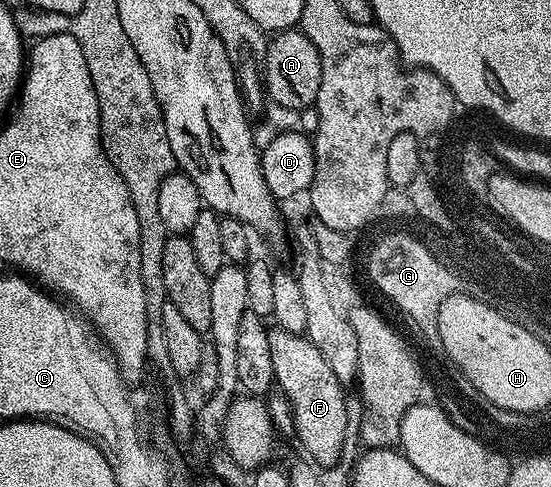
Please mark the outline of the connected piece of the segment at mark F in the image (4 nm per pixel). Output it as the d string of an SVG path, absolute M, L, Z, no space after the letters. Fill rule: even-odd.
M270 330L268 348L272 348L272 364L274 365L274 380L281 397L290 403L290 414L294 417L293 437L298 437L302 450L307 454L309 461L315 467L335 467L341 460L341 446L344 444L345 425L348 424L348 412L346 411L347 393L343 393L344 384L332 372L328 360L320 356L310 339L302 334L293 334L291 330Z

